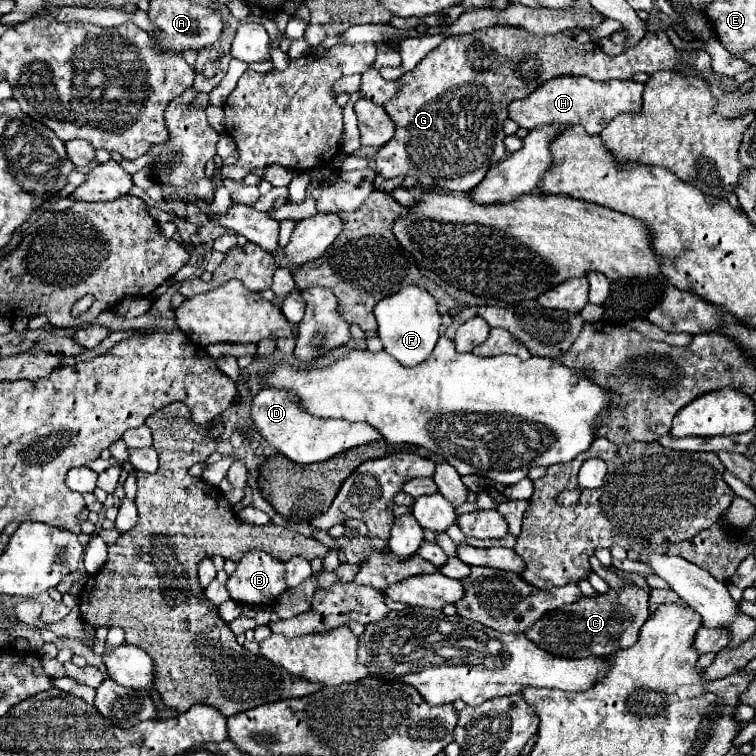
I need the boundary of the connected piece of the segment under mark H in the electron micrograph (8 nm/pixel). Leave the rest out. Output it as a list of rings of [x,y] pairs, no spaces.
[[[566,75],[560,79],[550,79],[548,83],[544,83],[544,87],[538,87],[526,99],[510,103],[510,119],[526,129],[540,129],[544,125],[582,125],[586,133],[596,135],[616,115],[640,113],[642,91],[644,83],[636,81],[592,81],[590,77]]]

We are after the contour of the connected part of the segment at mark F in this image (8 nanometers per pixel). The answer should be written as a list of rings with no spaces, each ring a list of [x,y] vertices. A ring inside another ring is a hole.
[[[408,285],[392,297],[382,299],[374,307],[374,315],[378,321],[378,337],[384,343],[384,351],[392,355],[400,365],[416,367],[432,355],[434,345],[440,337],[440,313],[436,301],[432,299],[432,295],[428,295],[428,291],[416,285]]]

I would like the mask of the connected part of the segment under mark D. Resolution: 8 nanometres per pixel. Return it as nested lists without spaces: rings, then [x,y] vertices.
[[[262,389],[254,401],[252,401],[252,421],[256,429],[262,433],[262,437],[276,447],[284,457],[288,457],[294,463],[308,465],[308,463],[320,463],[326,461],[338,453],[344,453],[346,449],[382,441],[384,437],[380,435],[378,429],[374,429],[368,423],[348,423],[342,419],[320,419],[310,413],[306,413],[298,397],[290,391],[280,391],[280,389]]]

